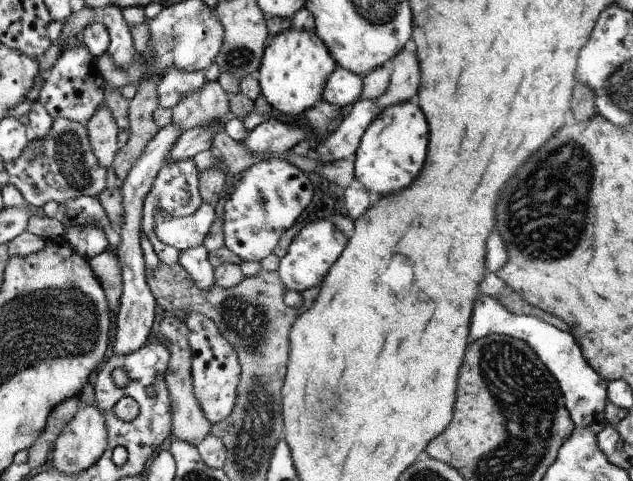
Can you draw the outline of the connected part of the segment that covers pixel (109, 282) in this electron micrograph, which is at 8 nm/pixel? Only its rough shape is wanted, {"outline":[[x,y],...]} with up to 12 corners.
{"outline":[[114,252],[90,260],[115,316],[121,294],[119,258]]}

